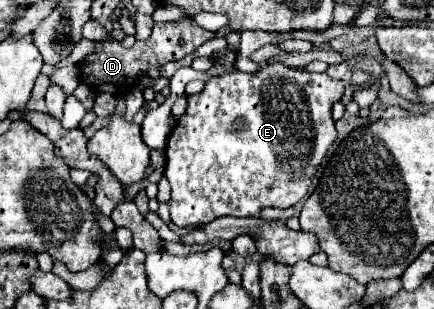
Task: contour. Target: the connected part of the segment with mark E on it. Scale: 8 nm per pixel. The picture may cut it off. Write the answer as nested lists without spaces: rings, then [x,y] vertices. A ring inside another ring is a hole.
[[[274,62],[274,64],[266,64],[264,68],[260,68],[256,74],[246,74],[246,72],[230,72],[226,76],[216,76],[212,78],[210,82],[206,82],[206,88],[200,92],[200,94],[194,94],[194,96],[188,96],[188,108],[186,112],[178,118],[170,138],[168,138],[168,144],[166,144],[166,170],[164,170],[164,176],[168,178],[170,186],[172,186],[172,200],[170,200],[170,216],[172,216],[172,222],[176,226],[192,226],[192,224],[208,224],[210,220],[214,218],[220,218],[220,216],[240,216],[240,218],[246,218],[246,216],[252,216],[252,218],[260,218],[260,212],[262,208],[290,208],[294,204],[298,204],[310,184],[312,184],[312,176],[316,174],[322,158],[326,156],[328,148],[332,146],[332,142],[336,140],[336,128],[334,128],[334,120],[332,120],[332,104],[338,102],[344,94],[344,80],[332,80],[328,78],[326,74],[310,74],[306,70],[296,70],[296,68],[288,68],[280,62]],[[242,118],[244,120],[244,126],[242,128],[236,128],[234,122]]]

